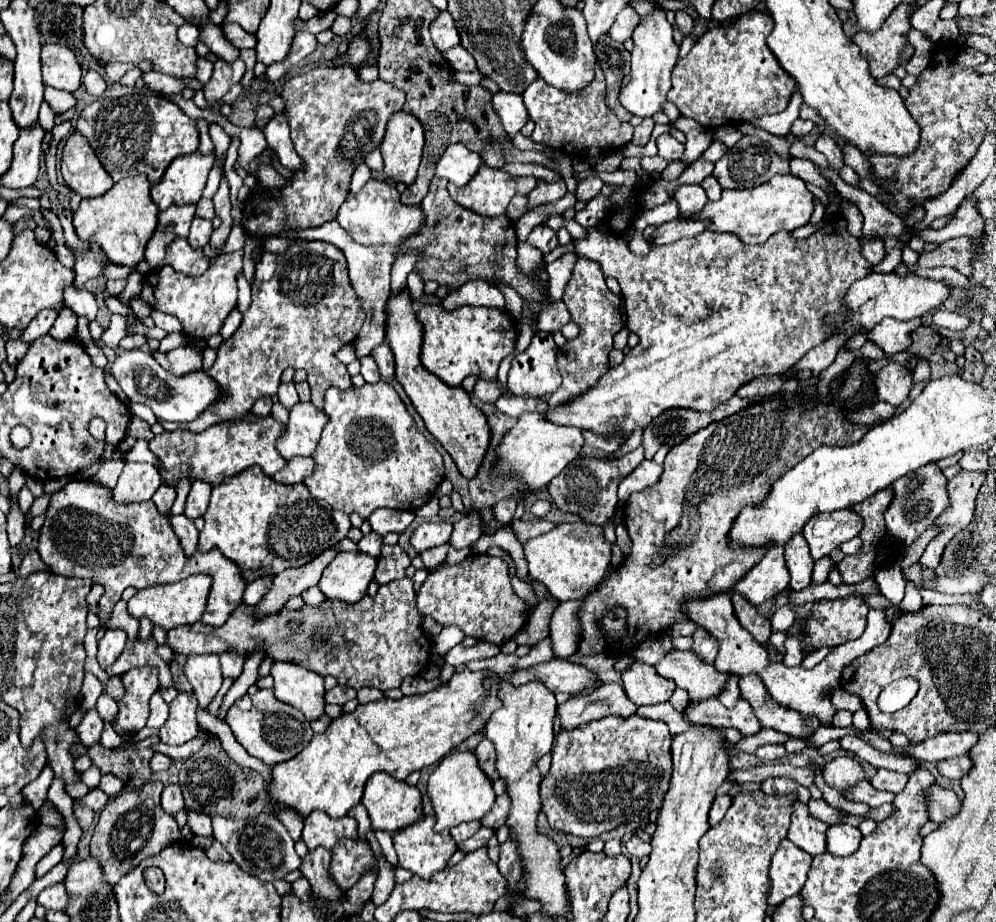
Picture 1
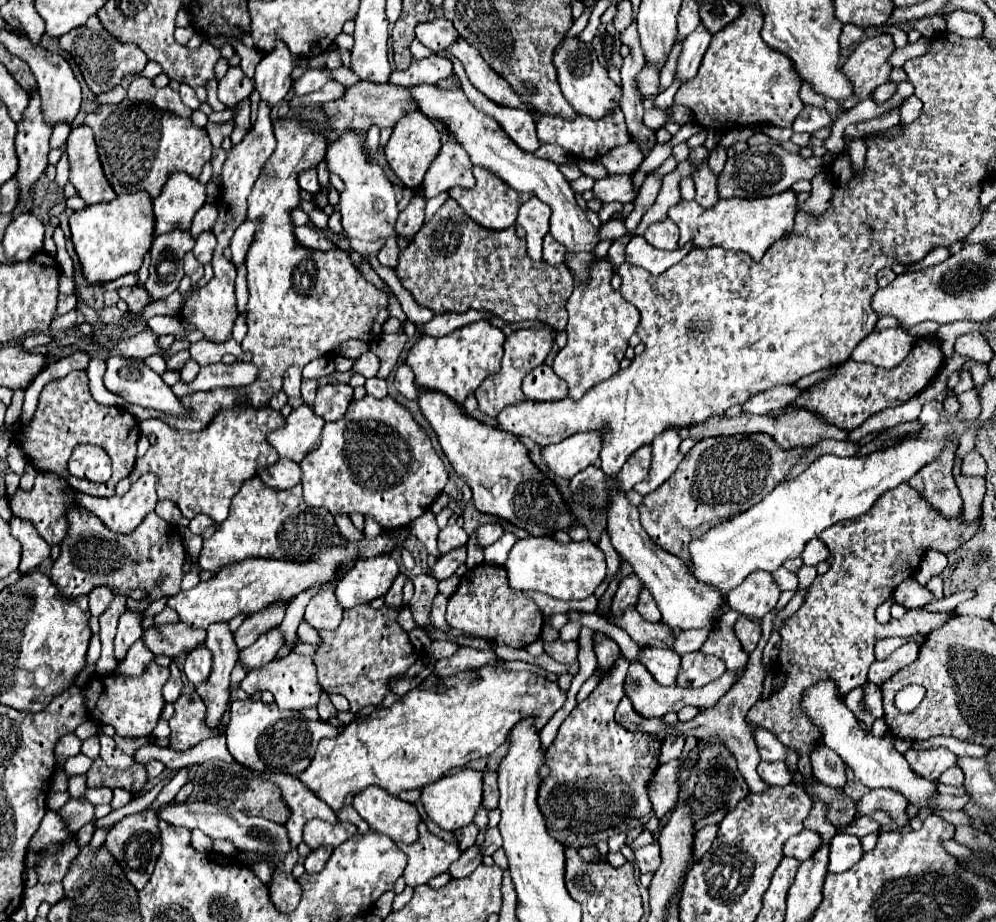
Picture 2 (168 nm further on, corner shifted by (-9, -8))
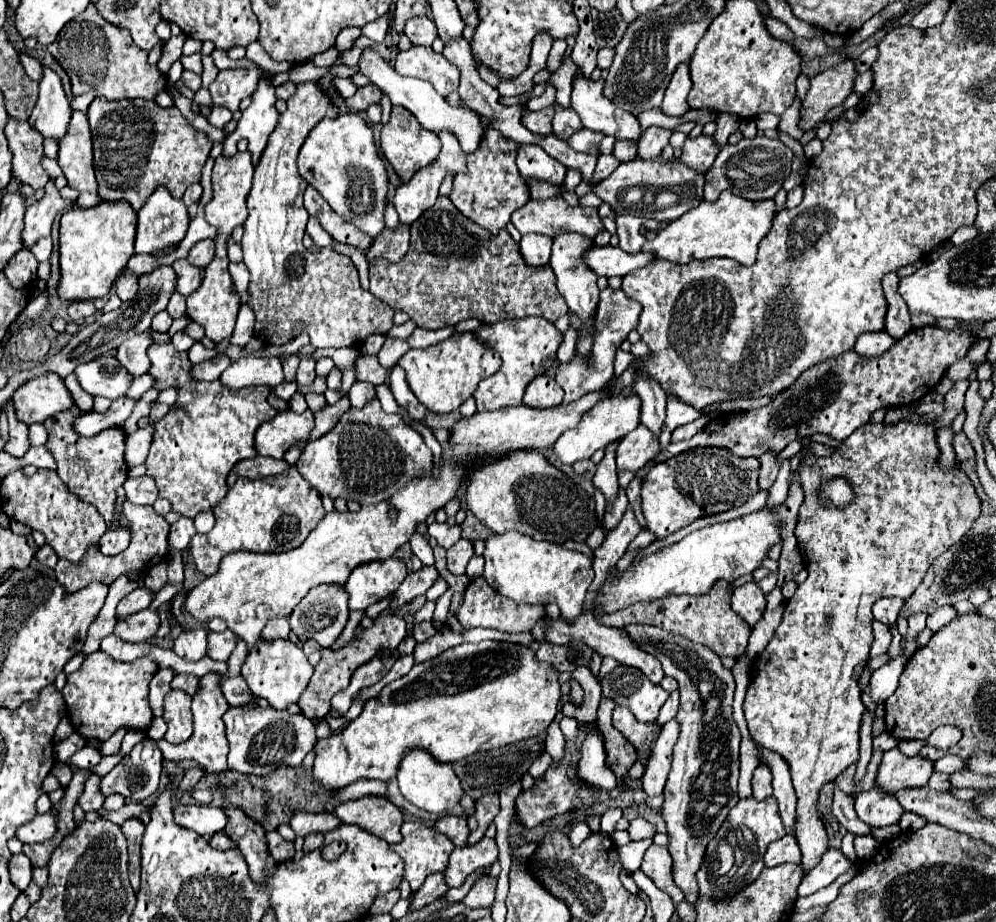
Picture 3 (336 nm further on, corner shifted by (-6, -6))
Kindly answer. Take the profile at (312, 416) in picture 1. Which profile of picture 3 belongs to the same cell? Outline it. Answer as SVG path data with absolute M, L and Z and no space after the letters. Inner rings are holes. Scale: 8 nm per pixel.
M287 409L277 413L273 421L263 423L255 433L255 449L259 455L283 459L283 455L297 445L299 441L307 441L315 425L313 413L307 409L301 415Z

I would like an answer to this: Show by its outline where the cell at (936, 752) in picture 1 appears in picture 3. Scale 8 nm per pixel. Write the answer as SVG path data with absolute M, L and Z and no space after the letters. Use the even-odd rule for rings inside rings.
M897 747L883 753L877 771L877 785L883 793L895 793L903 787L925 787L933 775L933 761L925 757L905 757Z

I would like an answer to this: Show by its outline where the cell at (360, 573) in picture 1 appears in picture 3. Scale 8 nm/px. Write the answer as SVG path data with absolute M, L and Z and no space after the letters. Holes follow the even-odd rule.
M401 559L369 561L353 569L345 591L349 595L349 609L367 609L389 593L397 591L407 577L407 567Z

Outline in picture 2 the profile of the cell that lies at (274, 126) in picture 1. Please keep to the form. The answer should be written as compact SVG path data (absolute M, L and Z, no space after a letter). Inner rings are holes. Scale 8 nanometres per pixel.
M306 171L304 175L300 175L300 187L302 187L304 191L312 193L312 195L320 193L322 187L320 187L320 183L318 183L318 175L316 175L316 171Z

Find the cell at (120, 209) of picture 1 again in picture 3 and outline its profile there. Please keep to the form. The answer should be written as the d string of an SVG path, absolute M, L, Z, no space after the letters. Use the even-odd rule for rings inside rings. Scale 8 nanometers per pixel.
M101 201L91 209L69 209L61 215L61 281L59 297L69 301L93 301L105 297L133 255L137 213L125 201Z

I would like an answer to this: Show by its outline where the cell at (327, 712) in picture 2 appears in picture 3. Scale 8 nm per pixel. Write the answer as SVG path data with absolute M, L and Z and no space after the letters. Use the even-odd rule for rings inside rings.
M387 609L375 619L375 625L369 627L363 637L359 641L351 641L347 647L341 647L340 649L331 649L331 647L321 647L319 653L321 653L321 661L317 663L317 667L314 668L313 677L307 685L307 689L303 691L301 699L299 699L299 707L303 711L305 717L309 719L321 719L325 717L329 711L331 711L331 697L345 689L349 685L349 679L351 679L351 673L362 665L363 663L375 657L381 651L381 649L397 649L397 645L405 639L407 635L407 623L405 619L397 619L395 615L387 613Z

